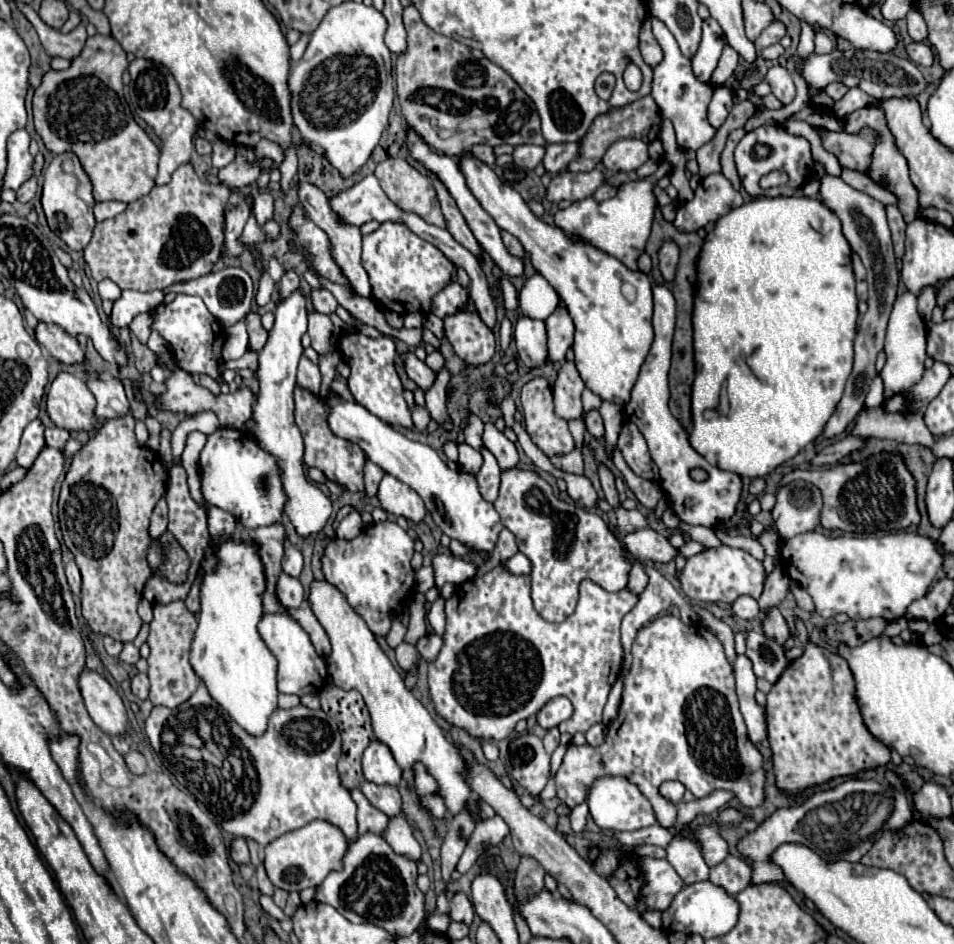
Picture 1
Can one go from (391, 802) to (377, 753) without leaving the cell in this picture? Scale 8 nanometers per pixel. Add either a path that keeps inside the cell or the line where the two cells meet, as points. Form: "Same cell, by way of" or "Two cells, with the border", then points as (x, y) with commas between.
Two cells, with the border (365, 779), (368, 782), (373, 782), (374, 784), (379, 784), (380, 786), (388, 785), (398, 787)

